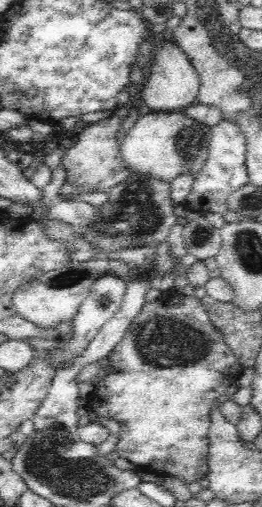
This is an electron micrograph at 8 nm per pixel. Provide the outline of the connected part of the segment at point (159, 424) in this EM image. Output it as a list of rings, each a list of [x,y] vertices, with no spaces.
[[[171,290],[168,295],[162,295],[150,303],[145,303],[140,313],[132,320],[131,326],[121,339],[121,342],[116,344],[115,348],[108,354],[108,360],[109,366],[107,375],[93,385],[93,392],[91,392],[87,400],[87,408],[89,411],[92,410],[92,412],[103,419],[103,421],[110,421],[110,424],[115,424],[114,427],[119,436],[119,441],[116,445],[118,456],[127,458],[129,462],[138,466],[138,470],[143,472],[153,474],[161,473],[165,476],[169,475],[183,478],[183,482],[186,483],[186,485],[205,477],[208,474],[208,464],[206,463],[208,448],[210,447],[208,432],[211,427],[210,415],[213,410],[213,404],[221,394],[225,394],[229,386],[236,383],[242,368],[237,357],[233,354],[231,347],[227,345],[223,333],[221,333],[221,331],[213,325],[211,319],[209,319],[209,313],[205,310],[202,300]]]

